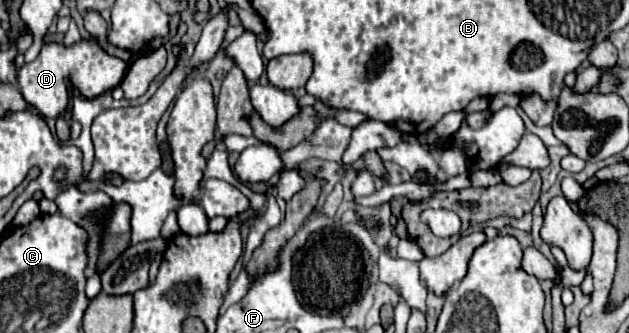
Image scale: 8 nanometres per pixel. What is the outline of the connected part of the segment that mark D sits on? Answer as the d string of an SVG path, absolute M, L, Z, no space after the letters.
M95 39L79 41L75 45L59 45L59 43L45 43L39 57L33 63L27 63L19 69L19 89L23 99L37 107L41 115L57 119L65 113L69 105L69 89L79 89L85 97L97 97L99 93L115 89L127 71L127 63L107 55Z

